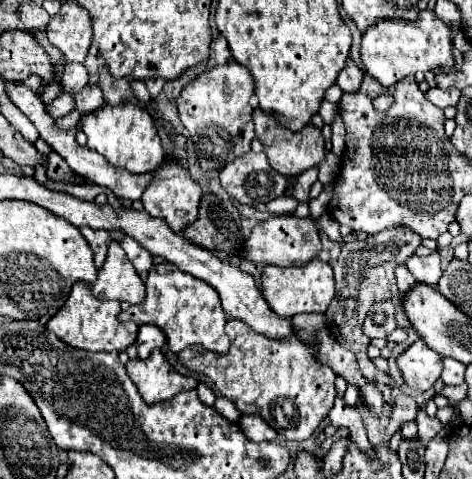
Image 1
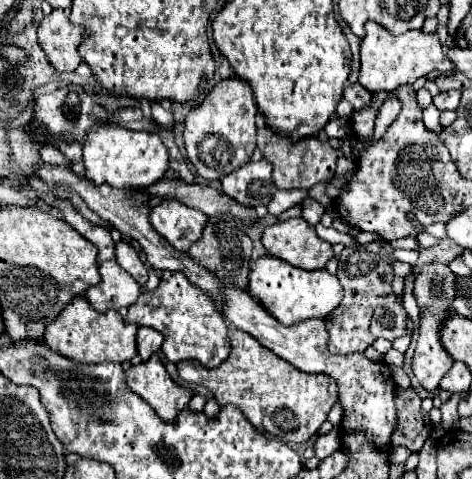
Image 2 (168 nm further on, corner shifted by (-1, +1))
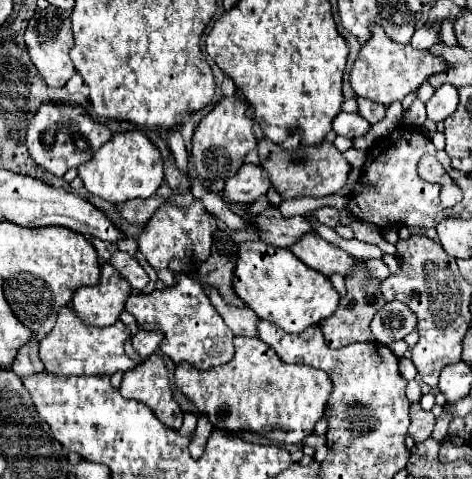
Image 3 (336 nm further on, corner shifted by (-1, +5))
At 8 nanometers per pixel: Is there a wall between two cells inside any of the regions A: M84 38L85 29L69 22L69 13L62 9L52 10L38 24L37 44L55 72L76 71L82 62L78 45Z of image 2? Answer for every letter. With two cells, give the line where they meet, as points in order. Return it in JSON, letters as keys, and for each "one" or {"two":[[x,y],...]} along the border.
{"A":"one"}

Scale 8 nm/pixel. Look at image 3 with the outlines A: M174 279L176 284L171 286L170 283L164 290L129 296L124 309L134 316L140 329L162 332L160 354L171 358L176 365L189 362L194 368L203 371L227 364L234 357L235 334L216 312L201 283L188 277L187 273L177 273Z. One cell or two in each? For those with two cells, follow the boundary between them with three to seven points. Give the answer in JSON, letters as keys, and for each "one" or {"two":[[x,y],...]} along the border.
{"A":"one"}

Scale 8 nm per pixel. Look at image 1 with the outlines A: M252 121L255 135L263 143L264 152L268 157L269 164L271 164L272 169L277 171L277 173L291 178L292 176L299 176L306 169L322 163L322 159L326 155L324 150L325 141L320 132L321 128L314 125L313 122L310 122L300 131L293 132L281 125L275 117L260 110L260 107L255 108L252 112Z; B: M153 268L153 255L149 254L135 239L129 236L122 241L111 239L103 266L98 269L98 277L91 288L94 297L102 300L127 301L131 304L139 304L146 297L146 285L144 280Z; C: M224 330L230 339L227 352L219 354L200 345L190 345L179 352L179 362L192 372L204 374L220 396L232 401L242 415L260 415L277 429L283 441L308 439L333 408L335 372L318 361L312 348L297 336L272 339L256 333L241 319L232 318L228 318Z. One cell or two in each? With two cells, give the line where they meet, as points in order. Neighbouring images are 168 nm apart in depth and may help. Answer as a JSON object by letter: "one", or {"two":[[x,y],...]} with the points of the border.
{"A":"one","B":{"two":[[120,241],[119,246],[124,251],[125,256],[136,272],[144,279]]},"C":"one"}

